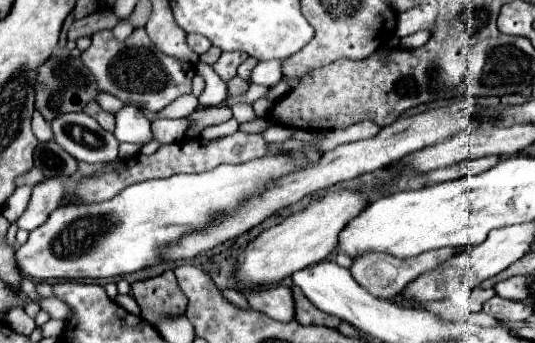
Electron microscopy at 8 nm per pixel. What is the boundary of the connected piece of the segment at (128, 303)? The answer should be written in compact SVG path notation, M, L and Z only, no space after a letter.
M118 294L114 297L114 303L116 303L116 305L120 305L120 307L124 308L129 313L140 315L140 308L138 304L130 295Z

